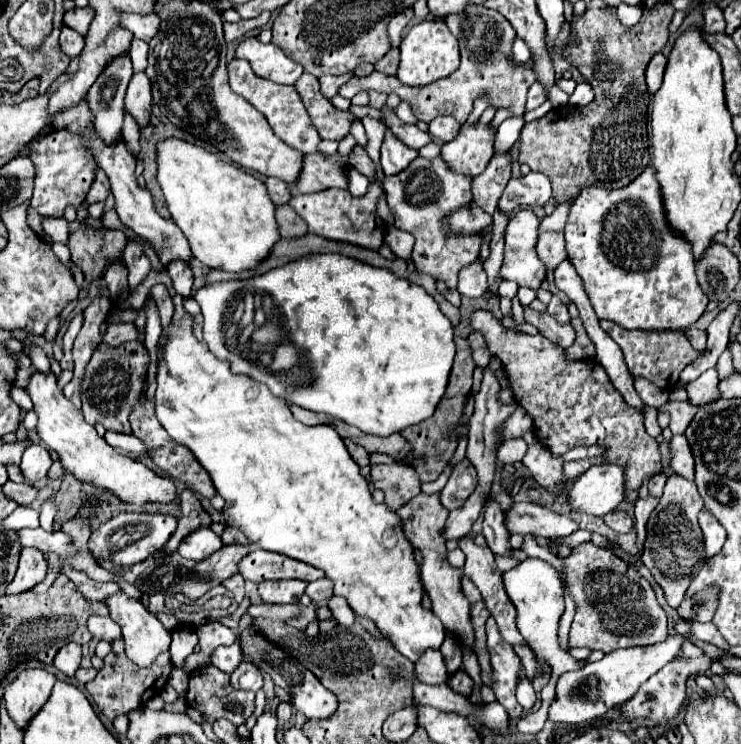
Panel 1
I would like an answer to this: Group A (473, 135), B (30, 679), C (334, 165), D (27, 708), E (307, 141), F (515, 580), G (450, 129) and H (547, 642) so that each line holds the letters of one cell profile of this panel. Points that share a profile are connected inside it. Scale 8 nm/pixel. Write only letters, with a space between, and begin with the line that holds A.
A
B D
C
E
F H
G

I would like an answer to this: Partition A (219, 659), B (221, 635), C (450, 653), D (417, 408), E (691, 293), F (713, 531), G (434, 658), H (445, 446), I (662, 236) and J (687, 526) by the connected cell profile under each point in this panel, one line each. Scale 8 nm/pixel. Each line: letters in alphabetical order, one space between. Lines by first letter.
A
B
C
D
E I
F
G
H
J

